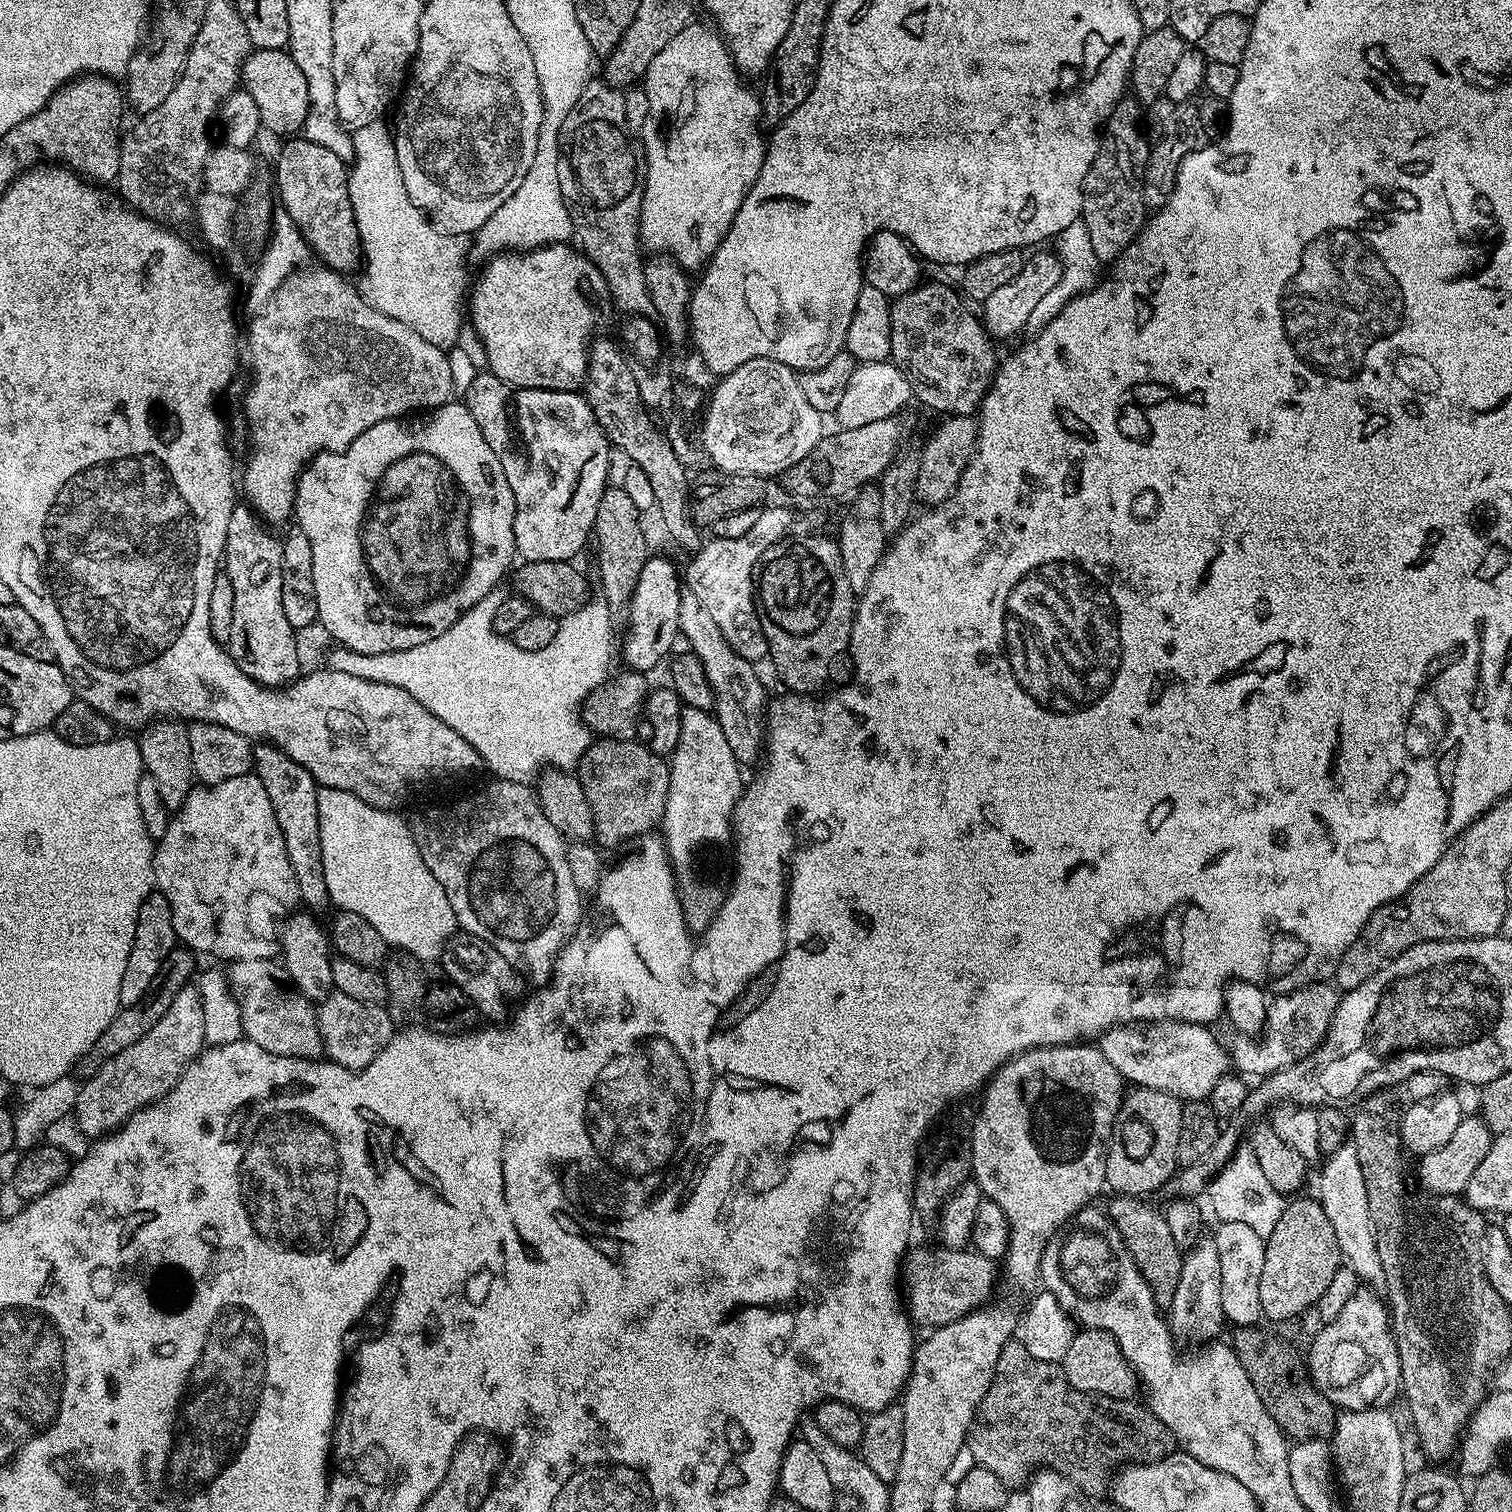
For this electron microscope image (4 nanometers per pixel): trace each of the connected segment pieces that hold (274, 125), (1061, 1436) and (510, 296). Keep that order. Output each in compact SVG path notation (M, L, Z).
M258 48L252 51L244 60L242 88L253 96L254 103L258 106L261 125L265 129L269 128L274 135L280 136L279 138L295 137L303 129L310 93L306 90L306 77L303 76L302 70L298 70L294 58L284 48Z
M1013 1338L1008 1341L1008 1345L1005 1346L998 1358L998 1366L996 1367L994 1378L990 1382L990 1390L986 1390L986 1398L982 1398L982 1402L976 1411L976 1416L968 1428L966 1445L970 1450L970 1454L974 1454L977 1465L992 1471L998 1477L998 1482L1002 1482L1005 1488L1009 1490L1015 1490L1015 1488L1023 1489L1037 1470L1051 1470L1062 1474L1070 1482L1074 1482L1076 1487L1084 1493L1085 1497L1093 1498L1092 1496L1100 1496L1103 1492L1105 1495L1109 1491L1110 1481L1113 1479L1114 1473L1121 1466L1127 1465L1129 1462L1133 1464L1149 1464L1155 1460L1162 1459L1164 1456L1168 1456L1177 1447L1178 1441L1173 1436L1172 1431L1166 1426L1166 1422L1159 1420L1143 1403L1136 1403L1137 1401L1135 1399L1119 1400L1118 1398L1110 1398L1109 1396L1099 1396L1096 1392L1074 1390L1074 1386L1070 1386L1070 1382L1066 1382L1064 1369L1059 1363L1051 1364L1045 1360L1034 1358L1034 1354L1030 1354L1030 1350L1026 1350L1023 1342Z
M547 244L544 248L533 248L519 252L506 252L499 256L493 256L483 265L480 277L475 277L470 288L470 304L472 300L472 320L470 326L478 334L482 346L486 350L488 359L487 371L496 375L502 382L511 384L514 388L552 388L555 392L575 392L581 387L588 371L588 353L590 341L593 339L592 331L600 320L600 307L609 299L607 284L602 274L596 268L594 262L575 247L568 244Z

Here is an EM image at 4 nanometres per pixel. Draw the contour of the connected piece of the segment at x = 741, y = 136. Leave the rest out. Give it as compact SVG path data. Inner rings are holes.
M699 22L687 24L677 36L670 38L670 42L666 42L666 47L659 54L654 54L654 62L650 62L642 81L644 93L647 100L650 101L650 114L646 118L642 129L642 135L644 135L644 152L642 148L644 197L640 207L639 242L647 251L649 248L649 253L671 256L685 270L693 270L692 268L696 268L695 270L703 269L714 254L714 250L718 250L722 238L728 233L730 226L734 222L734 214L738 214L738 210L746 198L748 188L754 186L754 182L762 170L762 162L766 151L765 137L760 137L760 128L756 125L758 122L761 123L762 120L760 96L757 93L752 93L740 81L742 73L732 61L732 56L728 53L728 45L724 43L723 36L720 35L715 27L705 24L699 24Z

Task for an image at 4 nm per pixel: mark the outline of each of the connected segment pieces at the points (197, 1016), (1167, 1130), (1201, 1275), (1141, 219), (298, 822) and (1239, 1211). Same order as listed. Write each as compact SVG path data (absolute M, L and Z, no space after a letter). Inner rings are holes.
M189 986L170 1002L170 1010L134 1046L126 1046L122 1054L103 1061L100 1068L80 1085L74 1109L76 1124L91 1138L107 1136L120 1128L139 1108L155 1104L179 1082L180 1076L205 1047L204 1022L200 989Z
M1133 1087L1127 1093L1118 1110L1116 1125L1112 1131L1112 1140L1108 1143L1106 1158L1106 1184L1113 1193L1122 1196L1147 1197L1147 1192L1159 1193L1162 1185L1178 1171L1176 1155L1178 1154L1178 1134L1182 1134L1182 1114L1184 1104L1176 1097L1162 1090Z
M1201 1238L1193 1248L1184 1252L1182 1274L1178 1278L1178 1290L1174 1290L1170 1301L1170 1327L1173 1337L1184 1340L1212 1342L1226 1328L1222 1310L1222 1265L1218 1259L1215 1239Z
M1135 98L1118 101L1102 129L1100 152L1086 170L1080 211L1091 245L1101 262L1115 262L1136 241L1150 209L1144 202L1144 171L1150 140L1142 127L1142 105Z
M260 742L253 747L254 774L262 782L266 790L266 798L270 798L270 806L274 806L274 818L278 818L278 830L282 830L282 838L286 842L286 858L290 858L290 867L294 869L294 878L298 882L300 904L313 913L320 914L324 907L329 907L330 901L326 890L326 870L322 866L322 838L318 822L318 794L320 788L315 778L294 758L290 758L275 744Z
M1247 1146L1237 1147L1228 1165L1212 1179L1206 1196L1207 1199L1212 1199L1217 1221L1243 1222L1265 1238L1270 1234L1270 1230L1274 1230L1278 1218L1282 1218L1286 1203L1285 1193L1274 1190L1274 1186L1266 1182L1266 1174L1262 1174L1262 1166L1258 1166L1254 1150Z

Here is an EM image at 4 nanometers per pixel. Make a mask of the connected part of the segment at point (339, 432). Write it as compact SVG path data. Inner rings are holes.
M324 266L312 267L305 267L303 270L293 272L291 276L287 276L282 282L282 286L278 286L276 293L268 299L267 306L251 317L252 326L246 330L246 360L248 356L249 362L252 363L252 385L249 386L248 393L244 396L244 416L248 419L248 436L252 439L252 453L249 454L248 465L244 468L242 496L260 515L261 520L269 526L277 526L276 524L282 523L283 520L291 521L293 519L296 506L296 482L313 456L320 452L341 452L346 446L350 446L350 442L354 442L354 438L358 438L358 434L366 434L366 430L370 430L370 426L374 426L378 422L398 420L409 414L419 413L416 412L419 408L435 410L449 403L454 396L448 352L445 349L430 346L430 342L426 342L426 338L414 334L414 330L410 330L410 326L406 326L394 318L386 318L386 314L374 310L361 298L359 291L353 285L351 288L344 281L347 279L343 275Z

